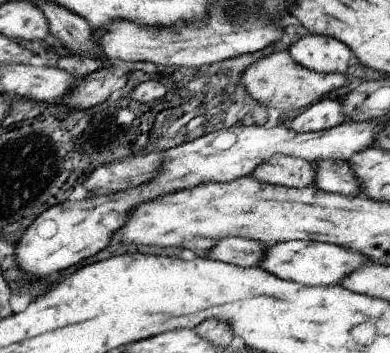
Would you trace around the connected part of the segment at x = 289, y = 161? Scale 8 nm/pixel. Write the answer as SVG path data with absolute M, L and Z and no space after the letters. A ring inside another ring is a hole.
M276 154L272 158L266 158L260 166L256 166L256 170L250 176L258 182L272 186L306 188L314 184L314 162Z

